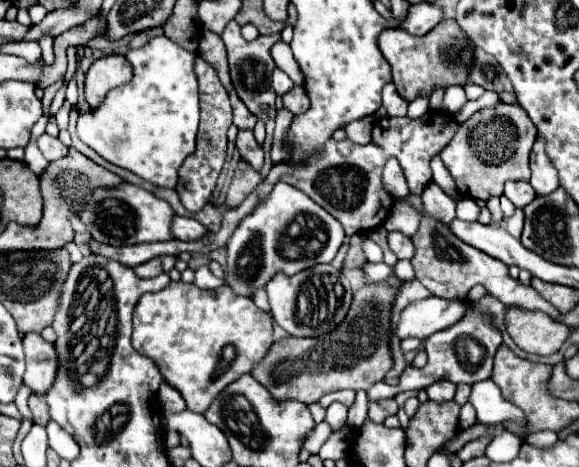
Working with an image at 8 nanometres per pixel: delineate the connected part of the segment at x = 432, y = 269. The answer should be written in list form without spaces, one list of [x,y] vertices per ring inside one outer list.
[[[409,193],[403,201],[407,201],[421,215],[421,225],[419,225],[417,233],[411,237],[413,245],[415,245],[415,257],[411,259],[411,263],[415,267],[417,279],[431,291],[431,295],[437,295],[443,299],[455,299],[455,297],[467,295],[477,283],[481,283],[487,287],[487,291],[493,297],[497,297],[505,305],[523,305],[523,309],[541,309],[547,315],[551,315],[553,319],[561,317],[559,311],[555,311],[553,305],[549,305],[543,297],[539,297],[539,293],[535,293],[533,287],[525,287],[517,279],[511,279],[507,265],[503,265],[499,259],[483,253],[483,251],[473,249],[471,245],[463,243],[459,237],[455,237],[451,233],[447,223],[441,223],[439,219],[427,215],[423,211],[423,203],[421,203],[419,195]]]

